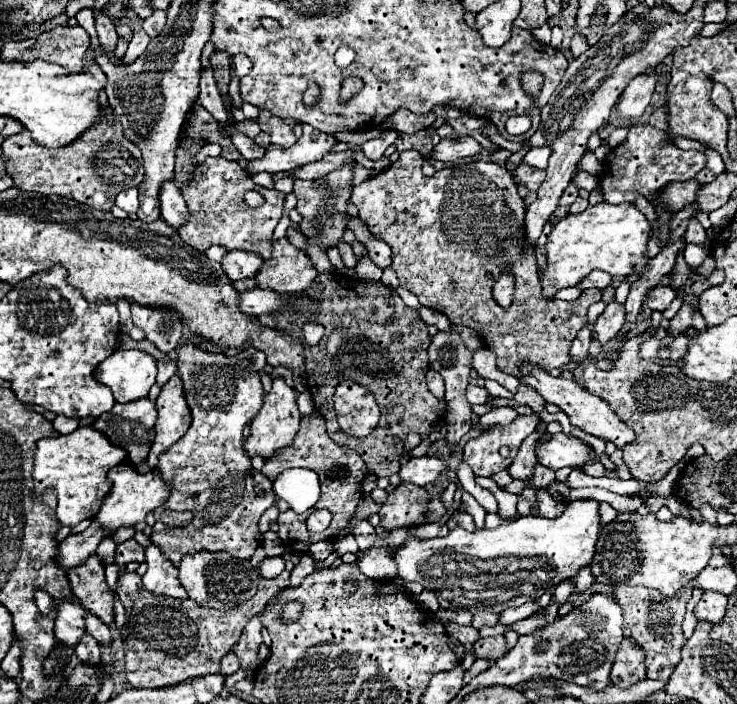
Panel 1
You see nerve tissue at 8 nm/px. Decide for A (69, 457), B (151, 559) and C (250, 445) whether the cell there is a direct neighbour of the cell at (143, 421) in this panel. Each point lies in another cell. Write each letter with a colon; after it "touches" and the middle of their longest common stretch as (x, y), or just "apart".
A: touches (109, 442)
B: apart
C: apart

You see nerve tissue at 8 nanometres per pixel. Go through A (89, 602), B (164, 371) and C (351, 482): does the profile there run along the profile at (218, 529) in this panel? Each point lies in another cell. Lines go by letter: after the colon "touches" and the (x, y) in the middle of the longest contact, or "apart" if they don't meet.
A: apart
B: touches (175, 365)
C: touches (266, 475)

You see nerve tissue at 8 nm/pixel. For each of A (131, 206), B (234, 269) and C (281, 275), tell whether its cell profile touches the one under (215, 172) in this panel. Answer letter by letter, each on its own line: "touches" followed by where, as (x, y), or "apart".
A: apart
B: touches (248, 251)
C: touches (275, 228)

